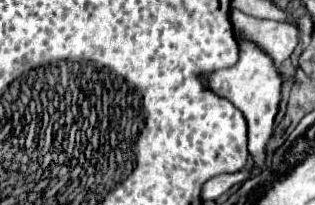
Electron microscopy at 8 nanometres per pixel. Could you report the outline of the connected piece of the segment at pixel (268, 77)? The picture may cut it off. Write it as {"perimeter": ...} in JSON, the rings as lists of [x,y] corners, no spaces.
{"perimeter":[[[238,41],[238,43],[240,43],[238,65],[230,67],[230,69],[222,69],[218,73],[212,73],[212,75],[204,77],[204,83],[210,85],[218,95],[228,97],[244,113],[244,117],[248,121],[250,153],[254,155],[256,167],[262,167],[264,165],[264,149],[266,149],[266,143],[268,143],[268,139],[272,135],[274,117],[278,113],[282,79],[278,75],[278,69],[276,69],[274,61],[266,53],[262,53],[252,43],[242,43],[242,41]]]}

